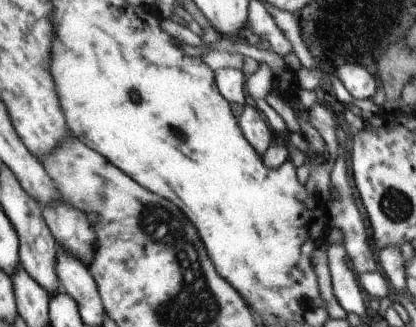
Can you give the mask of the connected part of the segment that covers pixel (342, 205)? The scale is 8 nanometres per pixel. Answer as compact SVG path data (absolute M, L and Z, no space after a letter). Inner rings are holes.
M343 155L338 156L334 162L334 167L331 172L332 186L337 190L337 197L329 201L329 215L331 217L331 226L339 227L344 235L344 246L347 250L347 260L350 261L349 265L357 273L376 272L380 269L380 264L377 264L376 254L369 243L369 236L367 236L368 230L365 230L365 222L363 222L363 216L357 208L357 202L355 202L355 194L353 194L353 188L351 188L351 182L349 182L349 174L347 174L347 162Z

